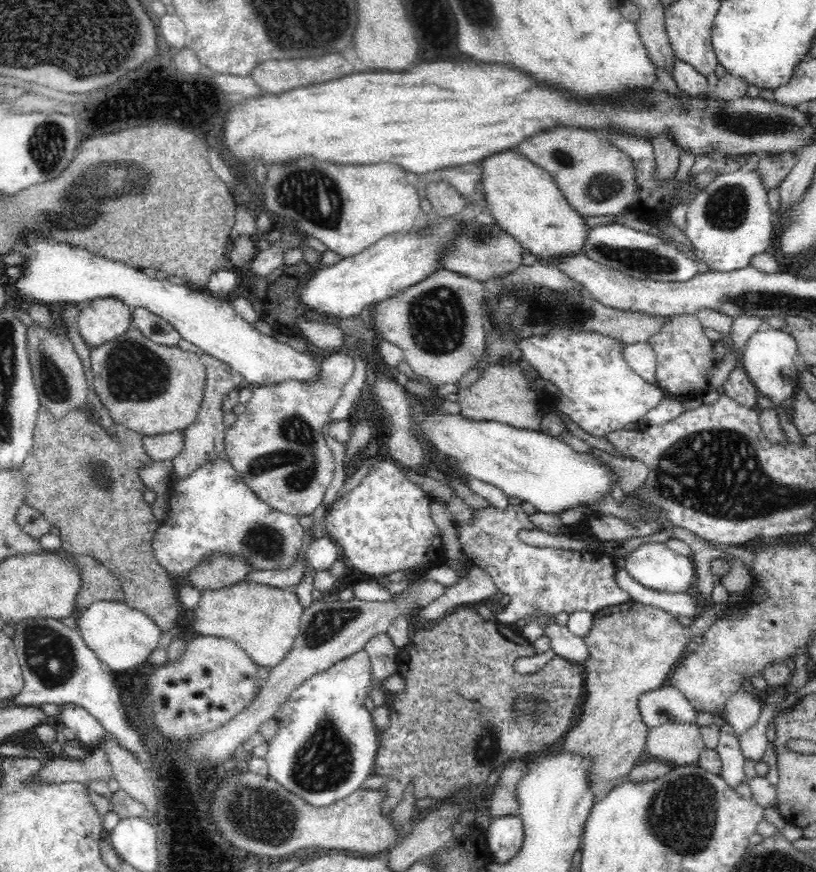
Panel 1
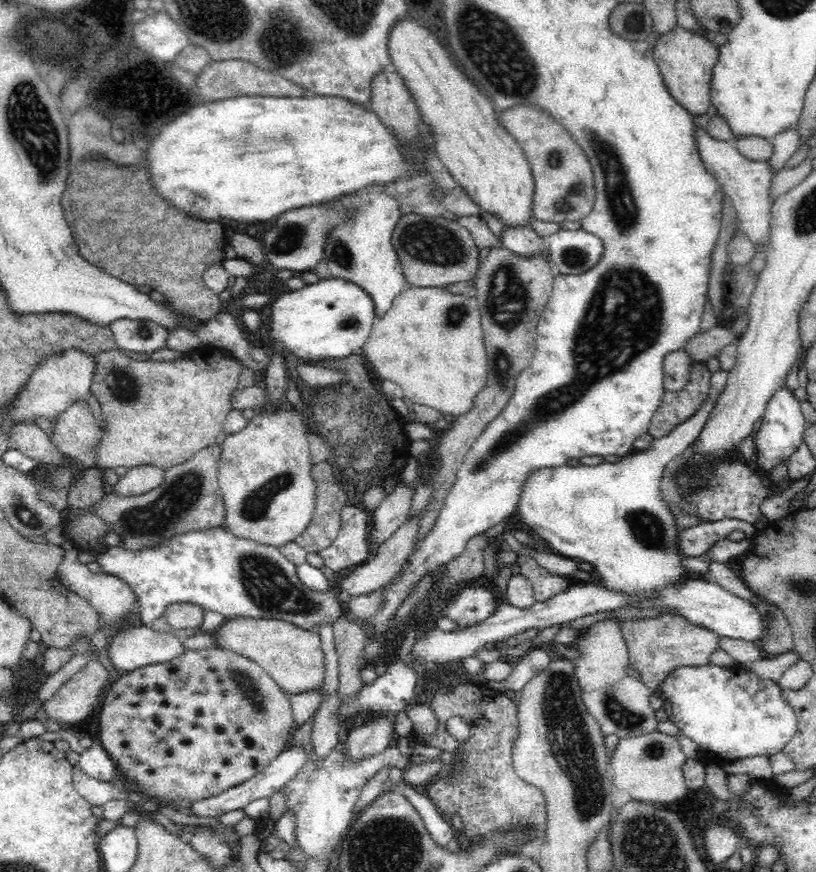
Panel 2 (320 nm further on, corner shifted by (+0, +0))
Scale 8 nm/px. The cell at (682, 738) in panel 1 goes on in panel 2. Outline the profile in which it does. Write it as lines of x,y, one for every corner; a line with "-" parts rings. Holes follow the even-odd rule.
656,730
619,739
614,752
608,758
608,768
613,786
628,793
632,801
670,804
684,798
689,791
682,774
682,764
686,758
674,735
666,735

